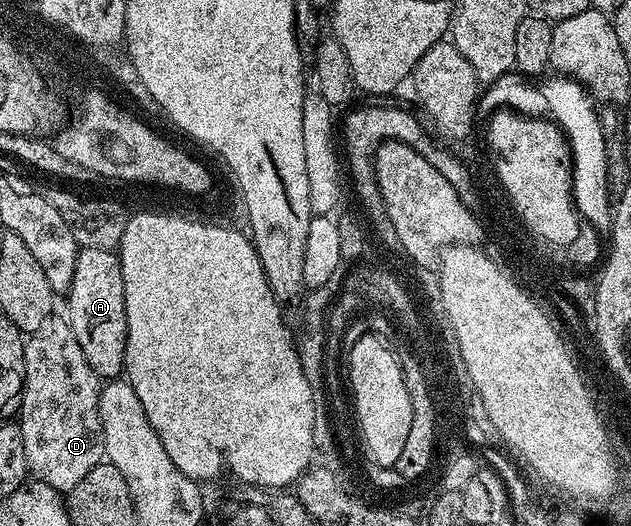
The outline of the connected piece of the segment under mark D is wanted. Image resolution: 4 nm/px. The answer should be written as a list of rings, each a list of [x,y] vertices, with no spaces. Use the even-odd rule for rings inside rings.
[[[52,315],[26,337],[25,382],[17,423],[25,446],[28,473],[34,479],[69,494],[93,470],[104,463],[103,431],[99,417],[99,375],[85,362],[81,346],[62,315]]]

